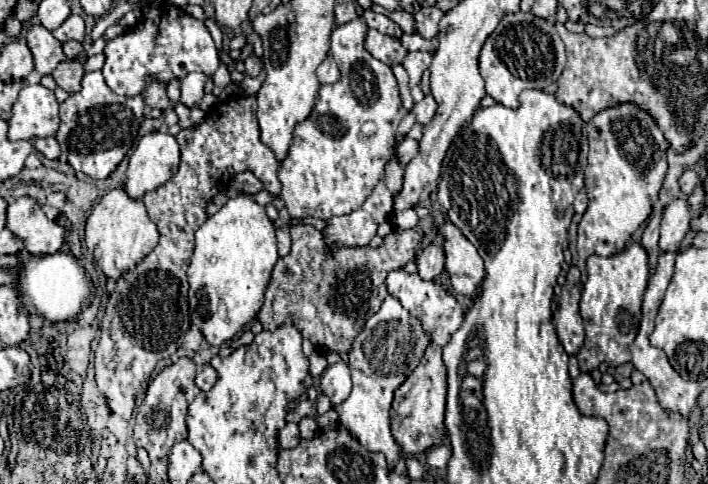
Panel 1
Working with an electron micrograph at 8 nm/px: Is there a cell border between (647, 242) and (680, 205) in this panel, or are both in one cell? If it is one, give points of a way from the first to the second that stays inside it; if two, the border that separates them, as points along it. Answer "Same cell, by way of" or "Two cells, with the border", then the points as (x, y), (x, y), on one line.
Two cells, with the border (660, 253), (658, 243), (660, 238), (660, 223), (662, 220), (662, 213), (664, 212), (664, 209)

